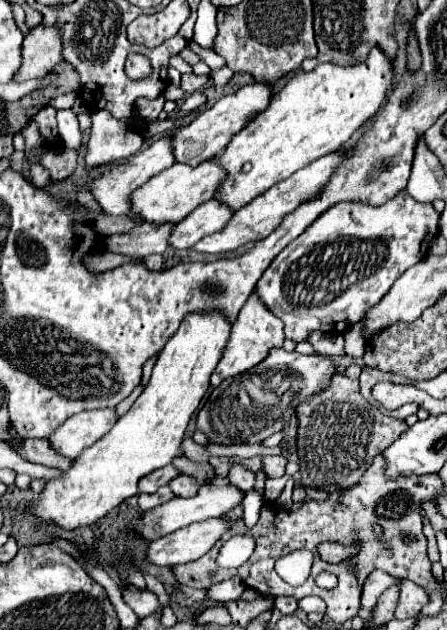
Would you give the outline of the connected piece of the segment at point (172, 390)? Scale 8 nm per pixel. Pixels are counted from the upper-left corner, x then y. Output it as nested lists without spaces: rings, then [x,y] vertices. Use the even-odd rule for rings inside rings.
[[[216,313],[216,315],[188,315],[188,319],[184,319],[184,323],[176,331],[176,335],[166,343],[166,347],[158,355],[150,383],[142,391],[142,395],[136,399],[136,403],[132,405],[128,415],[120,417],[116,421],[116,425],[102,439],[98,439],[94,445],[84,449],[72,461],[68,471],[64,471],[60,477],[46,481],[42,493],[36,499],[34,497],[22,499],[16,505],[18,513],[34,515],[42,523],[56,525],[56,527],[62,527],[66,531],[92,525],[98,519],[106,517],[114,507],[118,507],[128,497],[138,495],[138,481],[144,475],[172,463],[172,459],[176,459],[176,457],[182,457],[182,441],[184,441],[186,427],[188,427],[194,411],[198,409],[204,393],[210,387],[210,375],[212,375],[216,363],[220,361],[220,355],[224,351],[224,341],[228,341],[230,329],[232,329],[232,325],[220,313]]]

